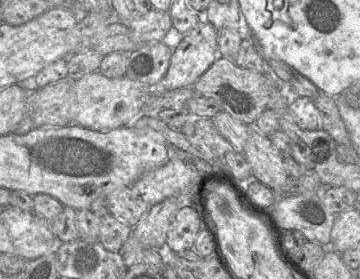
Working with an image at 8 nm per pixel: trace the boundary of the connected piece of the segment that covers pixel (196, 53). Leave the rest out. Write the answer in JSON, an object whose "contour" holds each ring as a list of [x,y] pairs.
{"contour":[[[207,21],[199,22],[194,29],[185,35],[179,34],[172,26],[162,40],[172,48],[168,70],[159,82],[148,87],[149,93],[164,93],[174,89],[192,87],[196,80],[219,57],[217,34],[218,30]]]}

